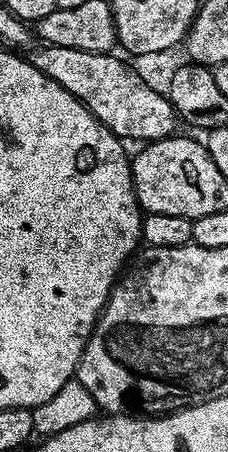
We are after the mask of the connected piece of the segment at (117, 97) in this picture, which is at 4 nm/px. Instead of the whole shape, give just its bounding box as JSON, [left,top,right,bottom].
[28,45,177,142]

